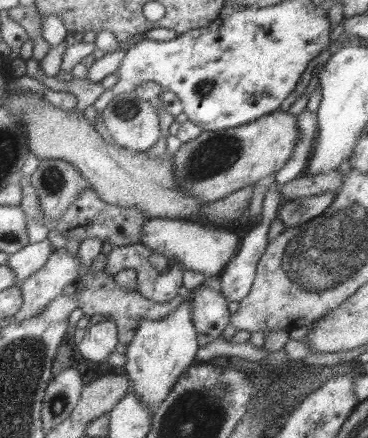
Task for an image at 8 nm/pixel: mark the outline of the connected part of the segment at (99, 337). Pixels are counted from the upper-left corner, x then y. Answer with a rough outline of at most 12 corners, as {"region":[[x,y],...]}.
{"region":[[89,325],[76,347],[84,359],[103,363],[115,350],[117,327]]}

